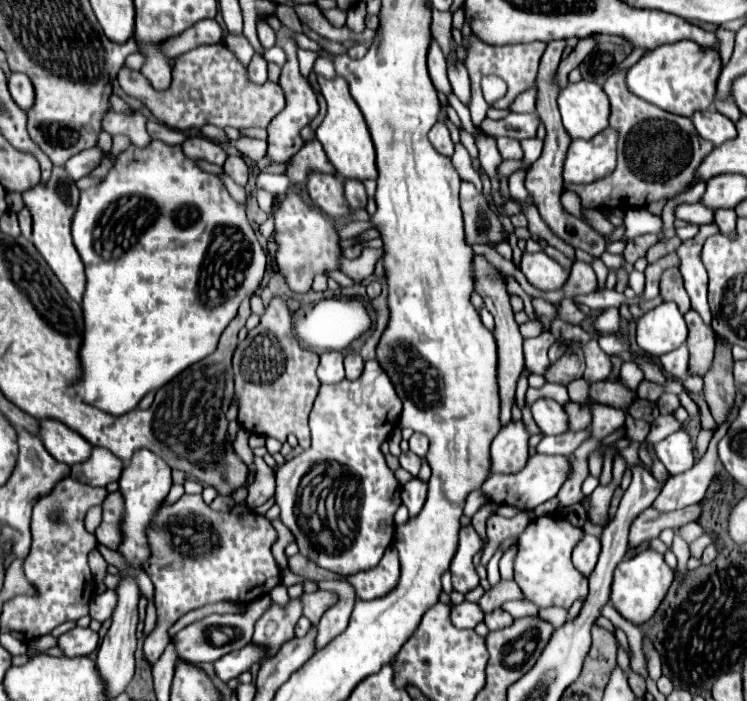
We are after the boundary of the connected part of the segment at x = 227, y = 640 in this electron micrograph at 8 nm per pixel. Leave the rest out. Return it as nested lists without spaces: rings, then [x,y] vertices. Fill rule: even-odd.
[[[260,596],[256,598],[250,608],[244,614],[210,614],[184,630],[176,634],[176,650],[178,656],[192,662],[192,664],[202,664],[202,662],[216,662],[218,658],[244,648],[252,640],[254,624],[256,620],[264,614],[264,610],[270,606],[270,596]]]

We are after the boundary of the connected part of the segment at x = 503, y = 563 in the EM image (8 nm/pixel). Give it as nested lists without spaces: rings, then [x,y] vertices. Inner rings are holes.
[[[514,542],[514,544],[504,552],[504,556],[502,556],[502,560],[500,560],[500,574],[502,574],[502,578],[512,578],[516,552],[518,552],[518,542]]]

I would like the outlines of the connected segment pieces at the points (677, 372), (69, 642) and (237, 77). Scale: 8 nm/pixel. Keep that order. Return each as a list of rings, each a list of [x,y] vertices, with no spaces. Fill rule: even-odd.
[[[686,344],[680,346],[678,350],[672,350],[664,356],[660,356],[660,364],[668,376],[684,380],[686,372],[688,372],[688,348],[686,348]]]
[[[76,626],[58,638],[58,646],[70,658],[88,656],[90,652],[94,652],[98,648],[98,632]]]
[[[222,42],[204,44],[178,56],[172,70],[172,84],[164,92],[156,92],[142,74],[136,74],[136,70],[128,66],[122,66],[118,72],[118,82],[128,96],[138,98],[154,118],[174,130],[200,130],[204,124],[214,124],[218,128],[266,128],[286,104],[280,84],[252,84],[246,76],[246,68]]]

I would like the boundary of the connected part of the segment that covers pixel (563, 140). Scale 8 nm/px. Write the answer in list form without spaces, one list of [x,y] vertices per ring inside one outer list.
[[[552,40],[544,54],[542,54],[542,60],[540,60],[540,68],[538,68],[538,78],[536,78],[536,86],[538,86],[538,94],[536,94],[536,110],[538,110],[538,116],[540,120],[544,122],[546,126],[546,140],[544,140],[544,150],[540,154],[540,158],[528,168],[528,174],[526,174],[526,190],[534,202],[534,206],[538,208],[540,212],[540,218],[548,224],[548,228],[558,236],[562,238],[566,244],[574,246],[574,248],[580,248],[592,256],[600,256],[604,250],[606,250],[606,242],[604,242],[604,236],[598,234],[596,230],[592,230],[588,224],[584,224],[582,220],[574,218],[572,214],[568,214],[562,204],[560,204],[560,194],[562,194],[562,164],[564,164],[564,158],[566,158],[566,150],[570,146],[570,136],[568,132],[564,130],[562,126],[562,120],[560,120],[560,112],[556,108],[556,96],[560,92],[560,88],[556,88],[556,84],[552,84],[552,76],[556,76],[556,68],[560,64],[560,56],[562,56],[562,50],[564,50],[566,42],[564,40]]]

